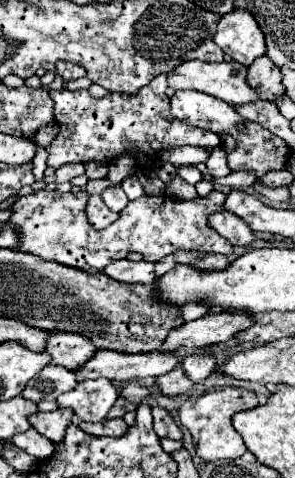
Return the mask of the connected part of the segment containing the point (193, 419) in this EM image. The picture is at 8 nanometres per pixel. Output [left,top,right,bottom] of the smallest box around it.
[179,386,257,462]

